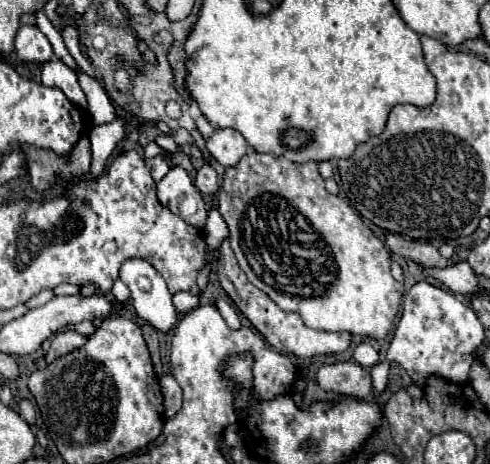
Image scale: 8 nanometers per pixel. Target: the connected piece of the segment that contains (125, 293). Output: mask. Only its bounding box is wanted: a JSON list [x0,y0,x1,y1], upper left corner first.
[111,279,129,305]

